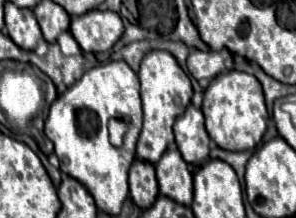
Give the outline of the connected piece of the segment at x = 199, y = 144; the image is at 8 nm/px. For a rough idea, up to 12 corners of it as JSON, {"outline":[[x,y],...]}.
{"outline":[[187,106],[175,142],[187,164],[209,158],[203,114]]}

